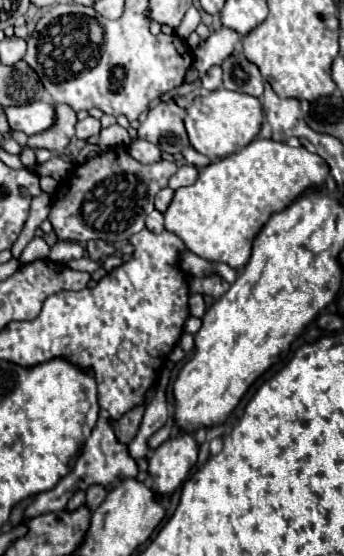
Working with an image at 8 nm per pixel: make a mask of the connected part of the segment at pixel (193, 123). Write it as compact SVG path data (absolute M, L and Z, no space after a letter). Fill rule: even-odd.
M216 89L196 97L190 103L190 107L186 109L184 123L190 143L198 153L208 157L226 157L232 155L236 149L246 147L258 137L262 119L264 119L264 111L256 97L228 89Z

